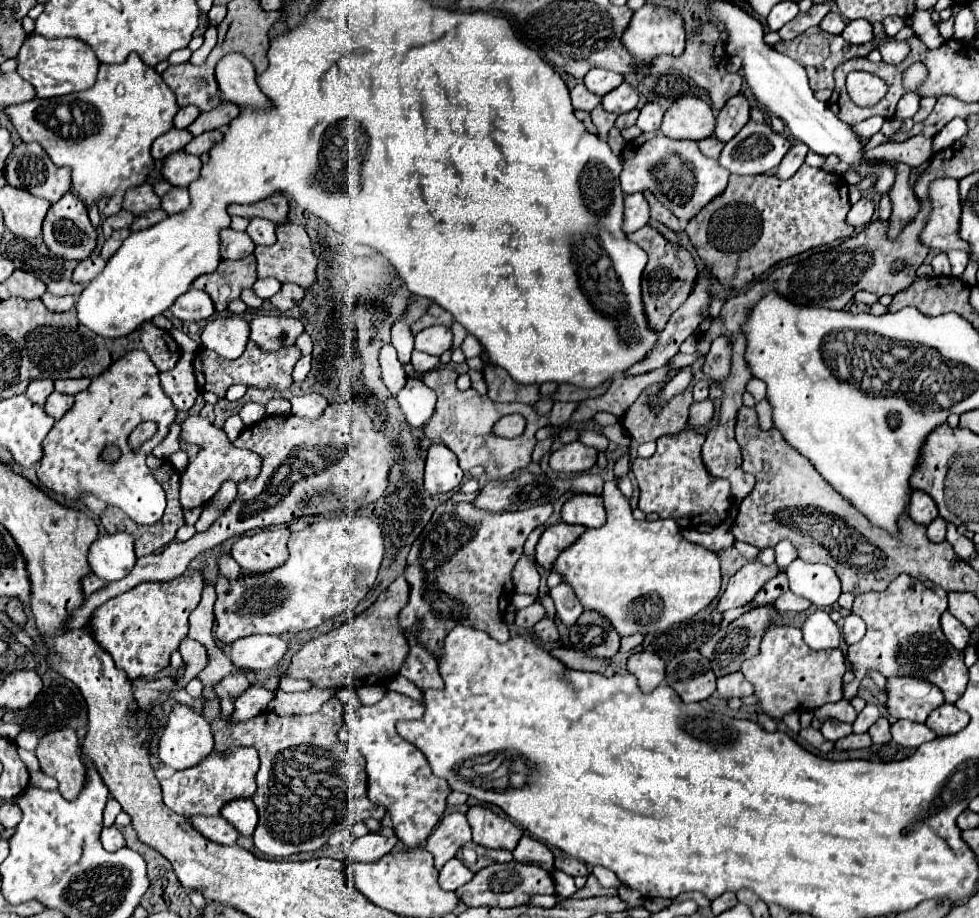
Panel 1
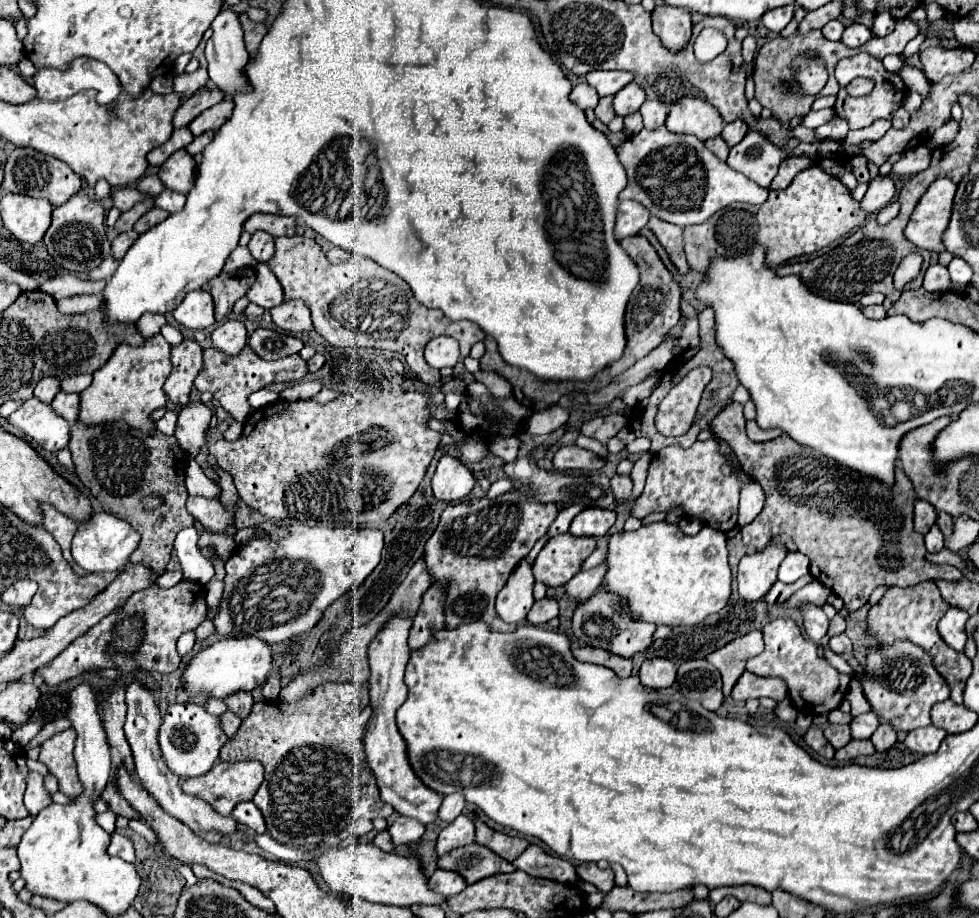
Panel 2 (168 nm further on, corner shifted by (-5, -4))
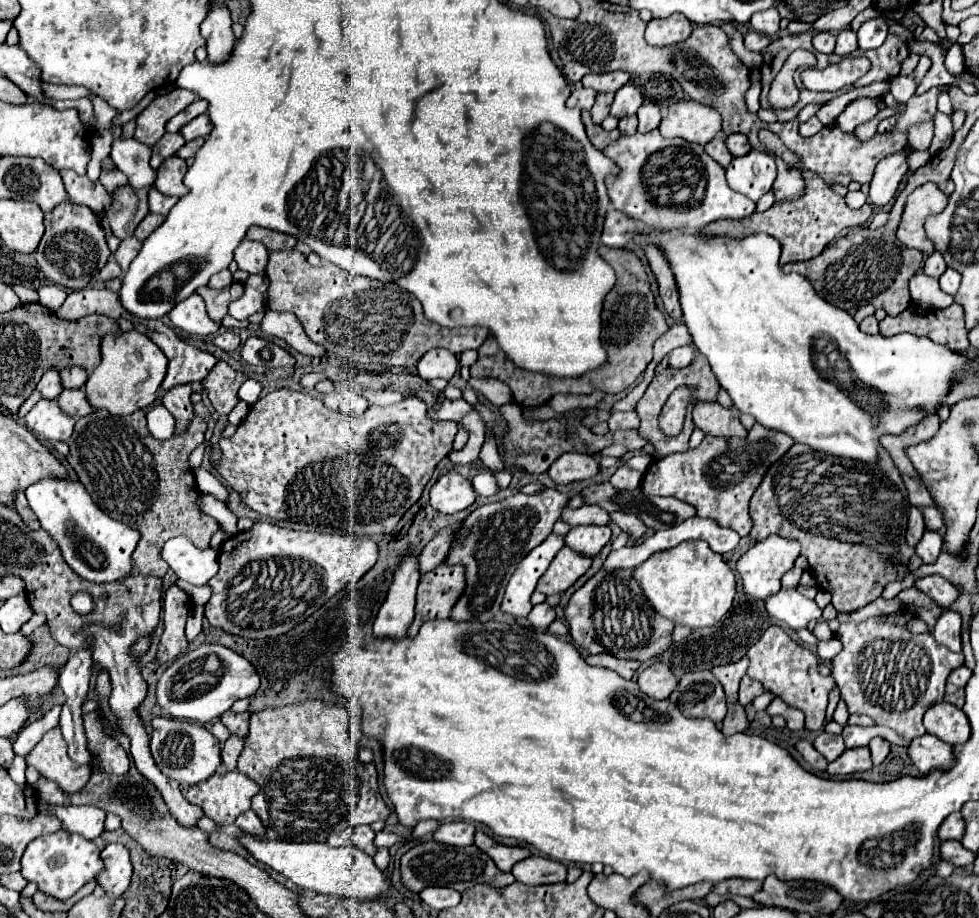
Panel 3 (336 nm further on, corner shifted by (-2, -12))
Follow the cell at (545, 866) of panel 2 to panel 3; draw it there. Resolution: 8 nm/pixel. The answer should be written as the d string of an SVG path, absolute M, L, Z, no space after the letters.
M529 856L521 862L517 862L517 866L511 872L521 884L529 884L529 886L555 884L555 882L563 882L567 878L565 864L543 858L543 856Z

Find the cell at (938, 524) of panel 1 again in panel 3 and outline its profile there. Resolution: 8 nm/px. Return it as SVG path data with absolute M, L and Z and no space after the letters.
M925 530L923 538L919 540L919 544L915 546L915 554L925 562L925 564L933 564L941 552L943 546L943 538L939 532L931 532Z

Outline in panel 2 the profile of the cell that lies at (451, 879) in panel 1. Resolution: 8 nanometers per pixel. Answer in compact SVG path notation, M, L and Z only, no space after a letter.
M436 870L430 878L428 878L428 888L450 898L454 894L460 894L466 888L466 880L456 874L456 872L446 872L446 870Z

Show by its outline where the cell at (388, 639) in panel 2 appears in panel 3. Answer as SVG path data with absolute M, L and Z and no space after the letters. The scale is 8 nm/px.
M407 552L397 564L397 572L393 572L393 584L389 586L385 604L381 604L379 614L375 618L375 636L399 638L407 634L407 628L413 622L417 582L419 558L413 556L413 552Z

